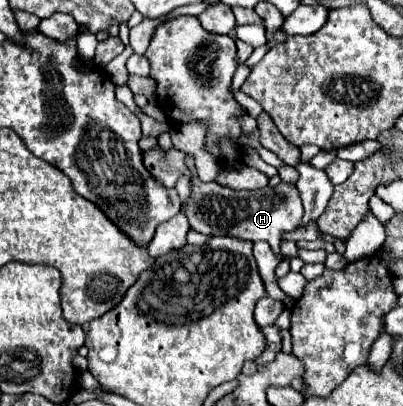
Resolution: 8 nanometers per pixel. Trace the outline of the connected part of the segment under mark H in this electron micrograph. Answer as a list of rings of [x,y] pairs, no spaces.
[[[192,181],[190,197],[182,205],[190,229],[204,235],[228,235],[242,241],[266,241],[272,251],[278,251],[280,235],[294,231],[302,219],[302,203],[294,185],[280,183],[278,187],[264,187],[258,191],[232,191],[218,183]]]

